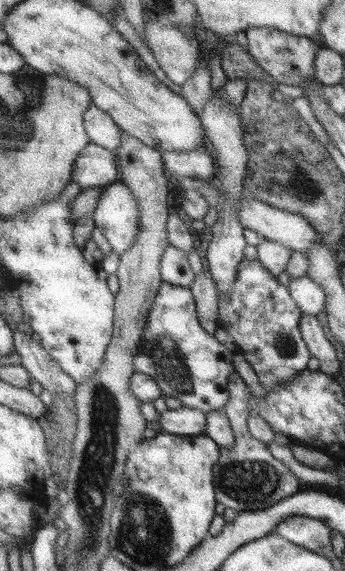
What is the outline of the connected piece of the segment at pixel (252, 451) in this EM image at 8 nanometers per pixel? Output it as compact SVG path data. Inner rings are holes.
M236 371L230 375L227 390L227 404L222 411L228 418L235 439L231 447L219 446L217 463L213 463L214 498L217 503L236 512L260 510L299 491L299 481L281 461L273 459L266 445L248 433L246 421L251 414L249 405L245 405L248 390Z

